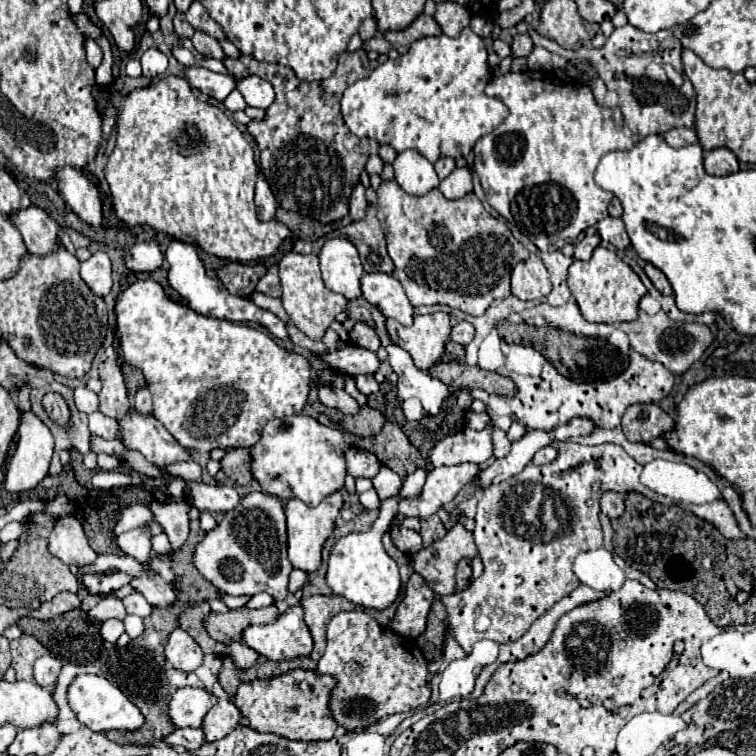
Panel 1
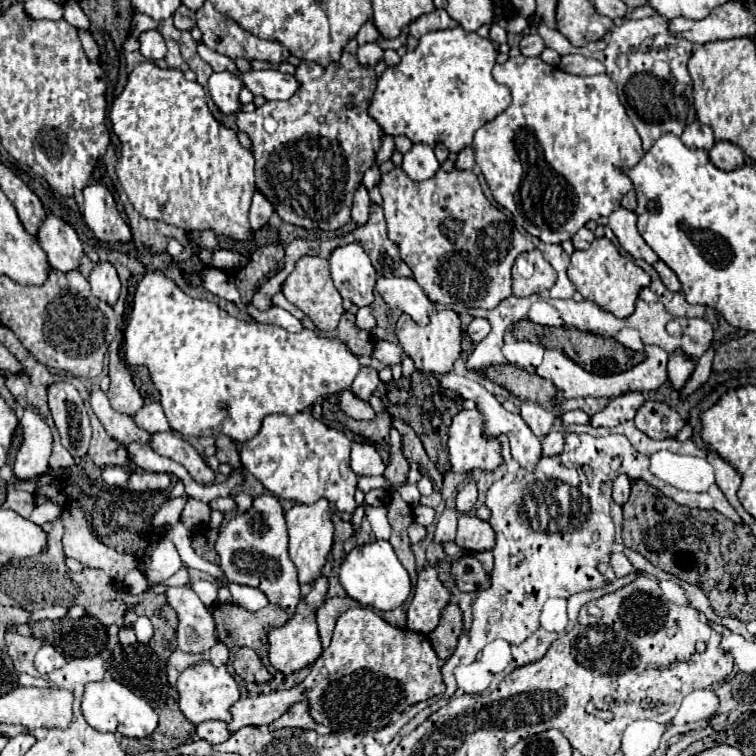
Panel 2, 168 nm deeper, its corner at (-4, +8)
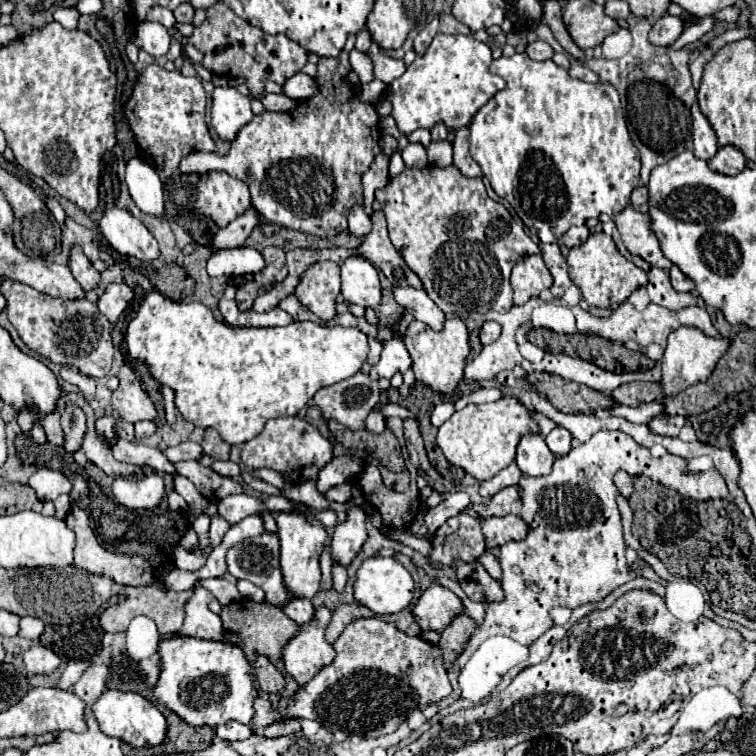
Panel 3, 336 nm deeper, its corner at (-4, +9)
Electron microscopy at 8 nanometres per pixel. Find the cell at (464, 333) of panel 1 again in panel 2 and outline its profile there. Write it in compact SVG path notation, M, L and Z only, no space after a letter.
M474 317L472 323L470 323L468 329L466 329L466 333L470 335L470 339L472 339L474 343L482 341L482 339L488 335L488 331L490 331L490 323L488 323L486 319L482 319L482 317Z

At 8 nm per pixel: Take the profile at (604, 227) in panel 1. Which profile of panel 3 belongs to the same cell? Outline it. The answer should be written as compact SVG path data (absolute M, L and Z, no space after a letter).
M626 206L614 220L622 234L626 248L632 254L644 258L646 262L650 262L656 268L662 268L662 270L672 268L672 262L668 258L664 258L664 254L660 250L660 242L658 242L656 234L652 234L652 218L648 214L640 214L640 212L632 210L632 206Z

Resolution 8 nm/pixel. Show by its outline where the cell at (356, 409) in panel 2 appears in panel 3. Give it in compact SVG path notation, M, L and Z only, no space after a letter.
M372 410L372 412L368 414L366 428L368 428L370 432L374 432L374 434L382 434L382 432L386 430L386 420L384 420L384 416L382 416L378 410Z

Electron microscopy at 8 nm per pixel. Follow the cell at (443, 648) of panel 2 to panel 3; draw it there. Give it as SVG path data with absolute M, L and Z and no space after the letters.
M460 614L452 620L452 624L442 632L438 644L440 650L444 652L444 662L454 662L462 654L474 630L476 630L476 622L466 614Z

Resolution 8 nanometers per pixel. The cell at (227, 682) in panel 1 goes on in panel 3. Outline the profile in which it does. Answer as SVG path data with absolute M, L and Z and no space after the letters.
M242 598L242 600L236 600L236 602L228 604L228 606L224 606L220 618L222 618L224 630L240 634L240 646L244 648L246 656L260 656L260 654L268 656L270 662L284 674L284 678L288 682L286 692L284 692L286 698L292 696L300 688L298 682L284 670L284 664L278 662L278 660L282 660L282 648L286 646L288 640L292 640L296 636L296 632L300 628L296 622L292 622L280 608L276 608L272 604L268 604L268 602L252 602L248 598Z

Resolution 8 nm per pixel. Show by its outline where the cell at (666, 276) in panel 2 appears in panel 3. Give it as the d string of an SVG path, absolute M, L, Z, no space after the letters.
M672 266L672 268L668 270L668 274L670 274L672 286L674 286L678 292L694 292L694 282L692 282L678 266Z

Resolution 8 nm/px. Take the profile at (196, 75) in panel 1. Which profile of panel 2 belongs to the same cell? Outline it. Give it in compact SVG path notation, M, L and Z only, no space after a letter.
M230 71L212 73L208 79L208 91L222 113L240 111L240 103L238 103L240 89L242 89L240 79Z

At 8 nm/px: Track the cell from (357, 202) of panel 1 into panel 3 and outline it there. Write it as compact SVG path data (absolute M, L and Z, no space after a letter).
M354 206L348 214L348 232L356 238L364 238L370 228L372 228L372 224L364 212L364 206Z

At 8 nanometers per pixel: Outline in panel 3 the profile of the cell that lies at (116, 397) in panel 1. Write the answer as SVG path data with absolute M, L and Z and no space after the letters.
M124 364L120 368L118 378L120 378L120 386L112 394L112 406L120 414L120 418L124 418L126 422L132 422L132 424L136 424L138 420L156 422L158 412L156 412L150 396L142 390L140 380L132 372L132 368Z

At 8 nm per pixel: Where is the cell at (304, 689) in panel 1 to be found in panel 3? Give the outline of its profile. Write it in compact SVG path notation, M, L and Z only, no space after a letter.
M296 718L276 722L276 724L270 724L268 728L264 728L266 738L278 738L278 736L286 736L286 734L292 734L292 732L300 732L300 722Z

